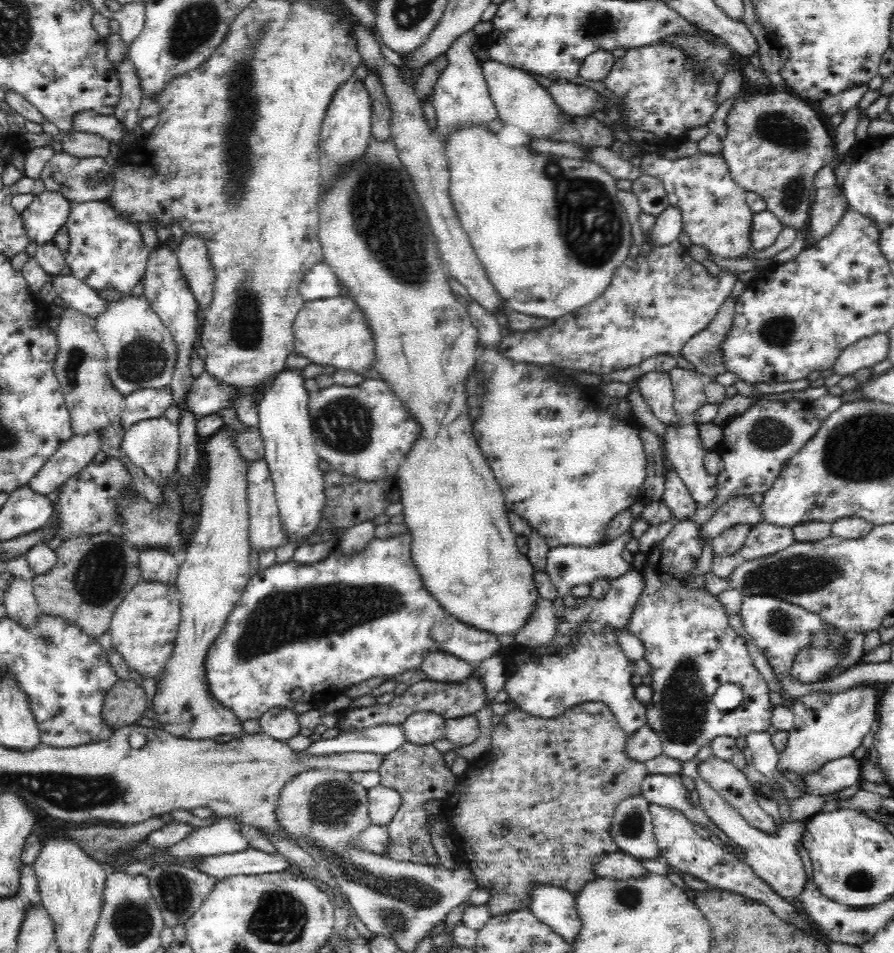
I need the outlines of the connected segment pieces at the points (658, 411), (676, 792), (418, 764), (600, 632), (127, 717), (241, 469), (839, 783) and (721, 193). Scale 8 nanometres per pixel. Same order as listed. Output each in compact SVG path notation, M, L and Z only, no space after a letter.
M648 372L639 377L638 384L644 400L660 422L672 424L682 419L674 411L673 385L668 372Z
M648 775L641 786L641 795L649 802L660 806L674 808L686 815L694 825L708 829L712 835L719 836L726 844L736 845L716 828L708 815L700 809L700 805L692 806L689 800L689 791L684 787L681 777L676 775Z
M406 741L394 752L385 755L380 765L380 785L393 788L401 796L401 804L394 818L388 824L389 845L387 855L394 860L407 860L420 864L431 864L437 866L438 855L432 845L431 833L428 828L428 816L424 804L432 804L436 809L439 802L449 797L457 787L458 776L454 775L444 763L444 753L430 744L412 744Z
M628 571L611 583L610 592L604 600L594 598L580 598L580 603L574 610L567 608L566 620L558 623L558 634L549 647L527 647L522 660L514 656L506 656L503 662L506 665L506 692L510 701L516 704L530 716L538 718L554 718L572 707L584 703L604 703L613 712L620 728L626 733L636 732L646 725L646 707L635 698L635 687L630 677L633 675L634 663L628 659L618 646L616 635L618 630L626 629L627 623L634 611L634 604L640 599L644 582L641 572Z
M138 679L119 680L106 694L100 717L112 729L134 725L144 715L147 697Z
M222 424L205 442L207 471L200 490L200 508L195 530L186 550L186 560L179 566L176 585L180 591L180 630L175 649L166 663L162 682L156 684L154 711L161 729L178 738L213 739L220 734L243 737L247 734L236 715L218 703L209 692L204 675L204 658L216 636L226 625L250 577L248 542L249 506L247 474L250 461L235 445L234 430Z
M854 756L840 757L838 760L827 762L815 773L807 774L803 780L808 787L805 791L794 790L794 795L803 795L804 793L824 795L860 784L862 782L860 761Z
M697 151L690 157L674 160L672 168L662 176L662 182L668 195L669 205L678 208L682 216L682 232L689 240L690 246L702 246L712 256L738 260L747 258L753 250L751 230L754 214L750 211L747 202L747 190L744 190L732 177L725 158L720 153L710 155Z

